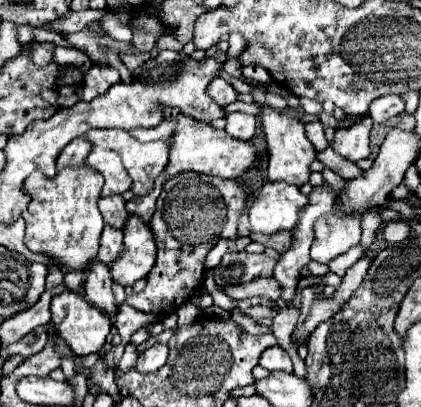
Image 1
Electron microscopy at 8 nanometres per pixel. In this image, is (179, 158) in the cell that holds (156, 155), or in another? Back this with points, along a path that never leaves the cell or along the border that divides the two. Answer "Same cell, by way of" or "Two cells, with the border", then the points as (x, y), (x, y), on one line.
Two cells, with the border (136, 196), (142, 197), (149, 194), (153, 190), (156, 178), (168, 165), (170, 153), (168, 141)

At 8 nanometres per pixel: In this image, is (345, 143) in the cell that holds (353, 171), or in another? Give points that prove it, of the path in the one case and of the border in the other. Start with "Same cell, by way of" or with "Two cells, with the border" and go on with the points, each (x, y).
Two cells, with the border (331, 146), (334, 152), (356, 163)

